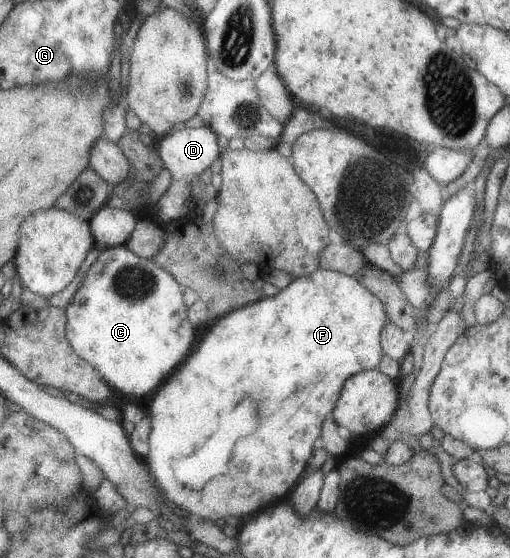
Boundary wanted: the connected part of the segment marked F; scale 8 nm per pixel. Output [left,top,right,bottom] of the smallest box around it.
[145,268,387,521]

